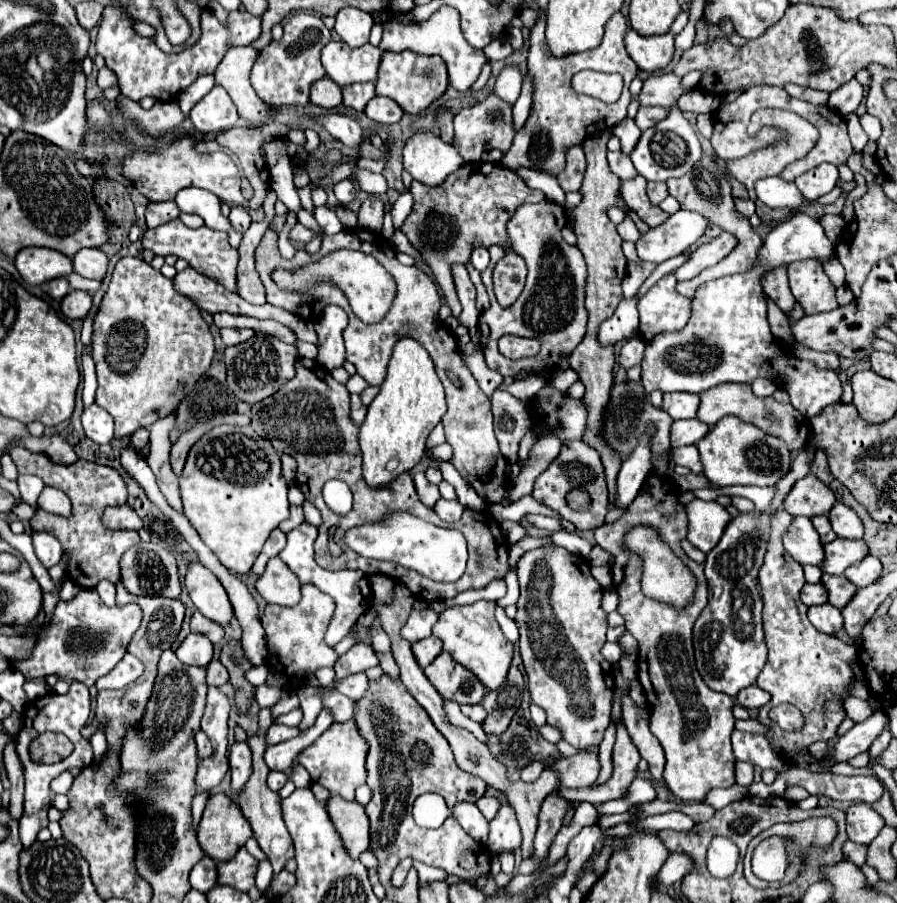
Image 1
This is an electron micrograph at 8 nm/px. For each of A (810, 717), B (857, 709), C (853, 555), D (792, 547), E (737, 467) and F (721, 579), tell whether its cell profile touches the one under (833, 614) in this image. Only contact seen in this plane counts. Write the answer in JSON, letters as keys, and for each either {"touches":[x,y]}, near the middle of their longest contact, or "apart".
{"A":{"touches":[815,626]},"B":"apart","C":"apart","D":"apart","E":"apart","F":"apart"}

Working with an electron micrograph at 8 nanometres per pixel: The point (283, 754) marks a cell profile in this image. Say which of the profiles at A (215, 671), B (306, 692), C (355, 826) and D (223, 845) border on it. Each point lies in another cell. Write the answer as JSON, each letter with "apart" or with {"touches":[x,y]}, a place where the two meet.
{"A":"apart","B":{"touches":[313,723]},"C":"apart","D":"apart"}

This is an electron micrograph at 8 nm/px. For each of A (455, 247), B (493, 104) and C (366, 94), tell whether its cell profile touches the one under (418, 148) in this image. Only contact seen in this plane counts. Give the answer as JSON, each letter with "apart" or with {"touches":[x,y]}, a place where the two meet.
{"A":{"touches":[443,183]},"B":{"touches":[458,152]},"C":"apart"}

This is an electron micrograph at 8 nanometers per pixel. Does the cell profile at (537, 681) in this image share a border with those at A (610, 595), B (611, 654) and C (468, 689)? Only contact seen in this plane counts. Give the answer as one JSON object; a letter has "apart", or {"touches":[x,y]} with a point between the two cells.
{"A":{"touches":[601,603]},"B":{"touches":[603,656]},"C":"apart"}

